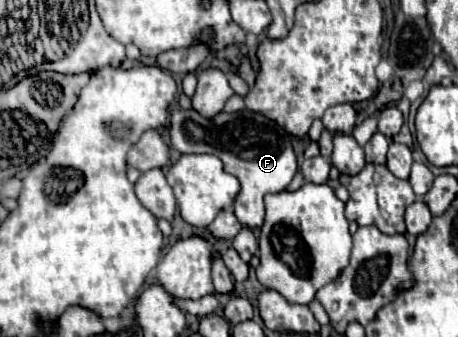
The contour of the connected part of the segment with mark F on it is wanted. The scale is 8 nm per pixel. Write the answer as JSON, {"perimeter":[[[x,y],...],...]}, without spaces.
{"perimeter":[[[177,110],[171,114],[171,144],[183,154],[213,154],[219,156],[229,174],[241,182],[241,192],[235,198],[235,216],[247,228],[259,228],[265,220],[263,196],[283,192],[297,172],[297,160],[291,146],[291,136],[273,120],[241,110],[237,114],[221,112],[217,118],[201,118],[195,110]]]}

